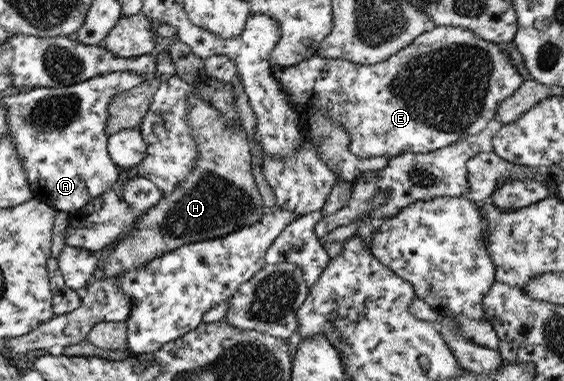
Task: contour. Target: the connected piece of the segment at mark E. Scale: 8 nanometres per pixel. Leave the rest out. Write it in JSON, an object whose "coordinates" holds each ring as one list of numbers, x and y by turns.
{"coordinates":[[436,26,434,30,424,32,412,44,378,64,358,65,315,55,290,68,275,65,271,73,293,100,293,110,303,120,314,110,322,110,339,126,344,126,350,135,348,150,360,160,395,157,404,151,427,153,473,139,495,119,500,103,524,82,513,60,496,42,480,39,472,31,454,26]]}

